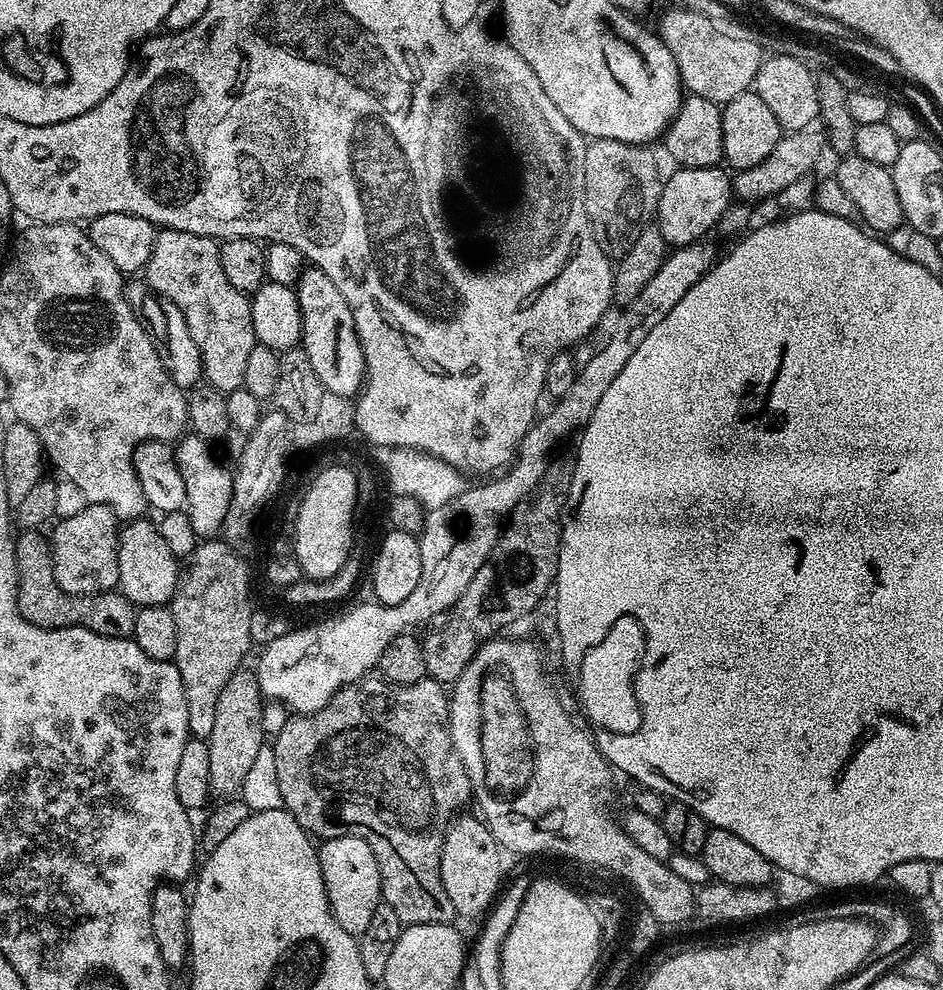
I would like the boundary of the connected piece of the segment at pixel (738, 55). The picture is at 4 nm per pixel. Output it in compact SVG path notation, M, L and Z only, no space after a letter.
M667 11L661 16L660 41L668 47L670 54L674 54L680 70L680 83L691 95L710 98L710 102L723 106L755 85L760 64L765 60L757 52L756 45L714 33L712 24L698 16Z

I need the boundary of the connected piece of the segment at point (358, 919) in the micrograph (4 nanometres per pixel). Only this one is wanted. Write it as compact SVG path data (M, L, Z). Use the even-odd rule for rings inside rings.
M353 836L330 838L319 845L318 851L322 882L326 886L330 910L346 934L359 938L370 923L374 910L378 910L382 902L378 858L374 858L374 850L370 850L362 838Z

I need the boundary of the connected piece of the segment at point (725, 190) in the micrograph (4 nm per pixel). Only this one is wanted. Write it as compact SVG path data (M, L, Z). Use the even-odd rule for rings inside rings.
M677 167L676 173L672 177L663 181L660 190L660 201L656 207L656 215L654 217L655 227L660 229L662 238L670 246L681 246L692 244L696 241L703 241L708 236L707 232L712 232L717 227L719 219L723 216L729 204L733 203L733 181L730 179L729 173L723 172L723 167L715 168L682 168Z

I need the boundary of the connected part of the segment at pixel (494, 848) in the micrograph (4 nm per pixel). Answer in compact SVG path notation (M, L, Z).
M468 814L457 815L448 825L448 832L444 835L444 845L440 855L442 886L446 886L450 902L454 902L457 917L479 916L480 918L492 908L502 888L502 883L500 884L500 879L504 876L504 864L500 861L502 849L479 815L464 815Z

